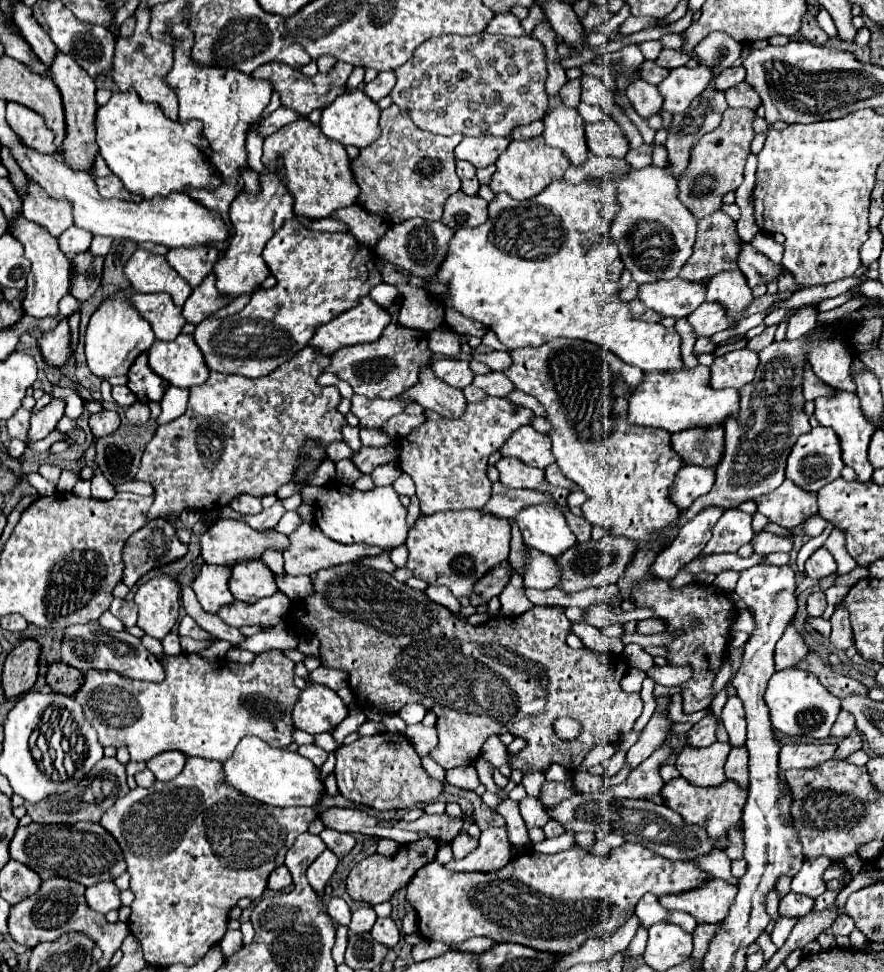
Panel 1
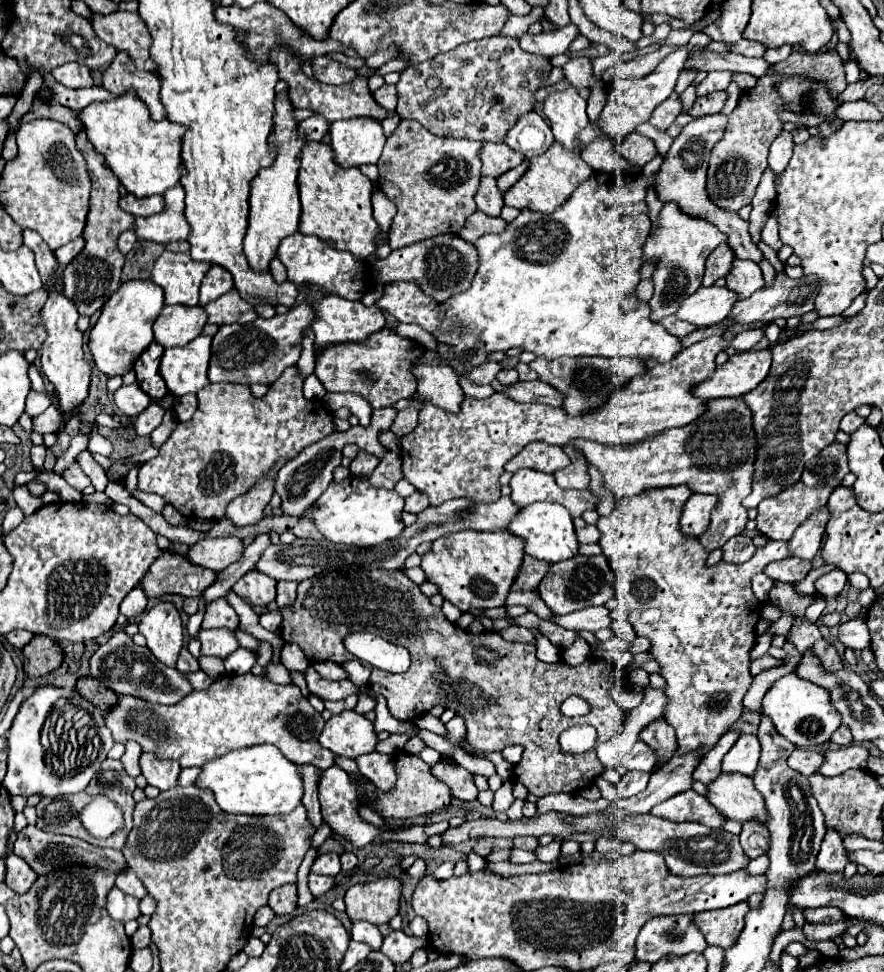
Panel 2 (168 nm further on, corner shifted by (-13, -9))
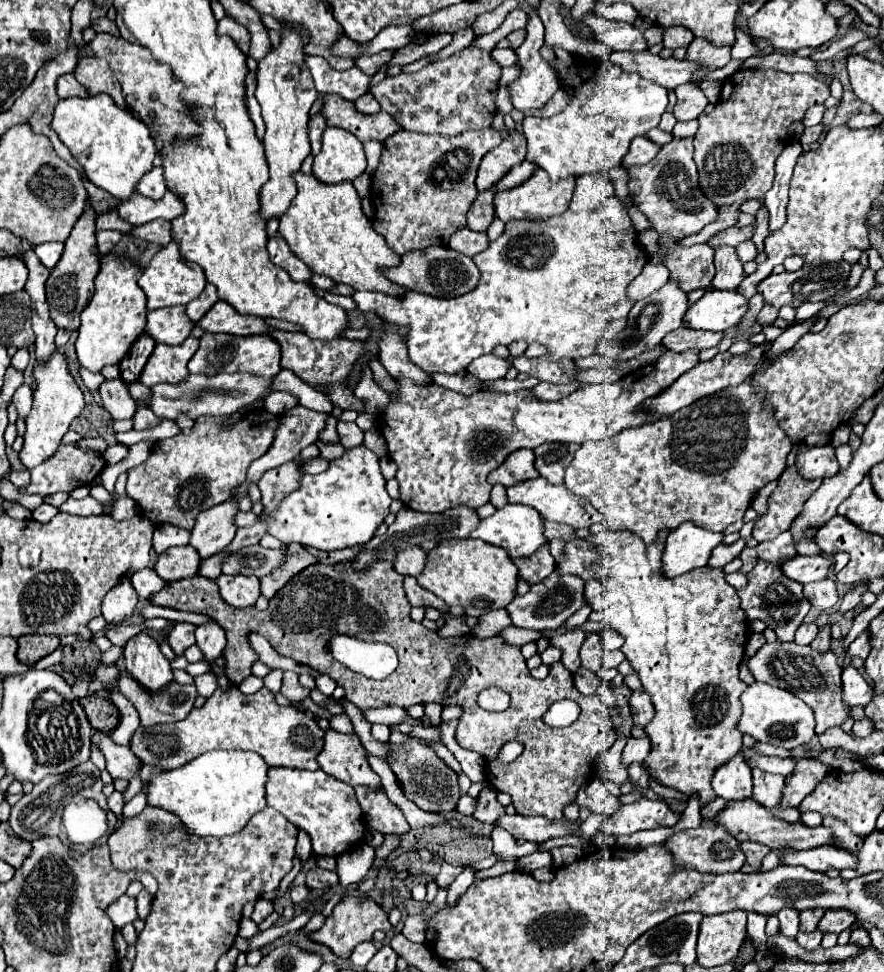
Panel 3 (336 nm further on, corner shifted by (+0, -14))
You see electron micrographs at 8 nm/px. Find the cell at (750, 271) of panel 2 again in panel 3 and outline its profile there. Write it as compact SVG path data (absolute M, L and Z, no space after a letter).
M717 247L715 249L715 267L717 267L717 273L715 273L715 279L711 281L711 285L715 289L735 291L741 285L741 281L745 279L743 263L735 255L733 247Z

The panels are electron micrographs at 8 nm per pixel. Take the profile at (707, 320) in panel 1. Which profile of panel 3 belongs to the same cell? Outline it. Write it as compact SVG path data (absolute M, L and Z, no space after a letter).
M817 259L815 263L805 263L799 271L795 273L781 273L781 275L769 275L767 279L763 279L759 285L757 285L757 293L763 297L765 305L771 305L775 309L781 309L785 305L797 309L799 305L807 303L807 301L825 301L829 297L833 297L839 289L845 287L845 281L849 277L849 271L851 271L851 265L847 261L833 261L833 263L827 263L823 259Z

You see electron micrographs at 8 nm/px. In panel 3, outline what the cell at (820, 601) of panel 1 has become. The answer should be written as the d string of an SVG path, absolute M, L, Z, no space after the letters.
M803 623L803 625L799 627L797 635L795 635L795 641L797 641L799 645L809 645L809 643L817 637L817 633L819 633L819 625L817 625L817 623Z

